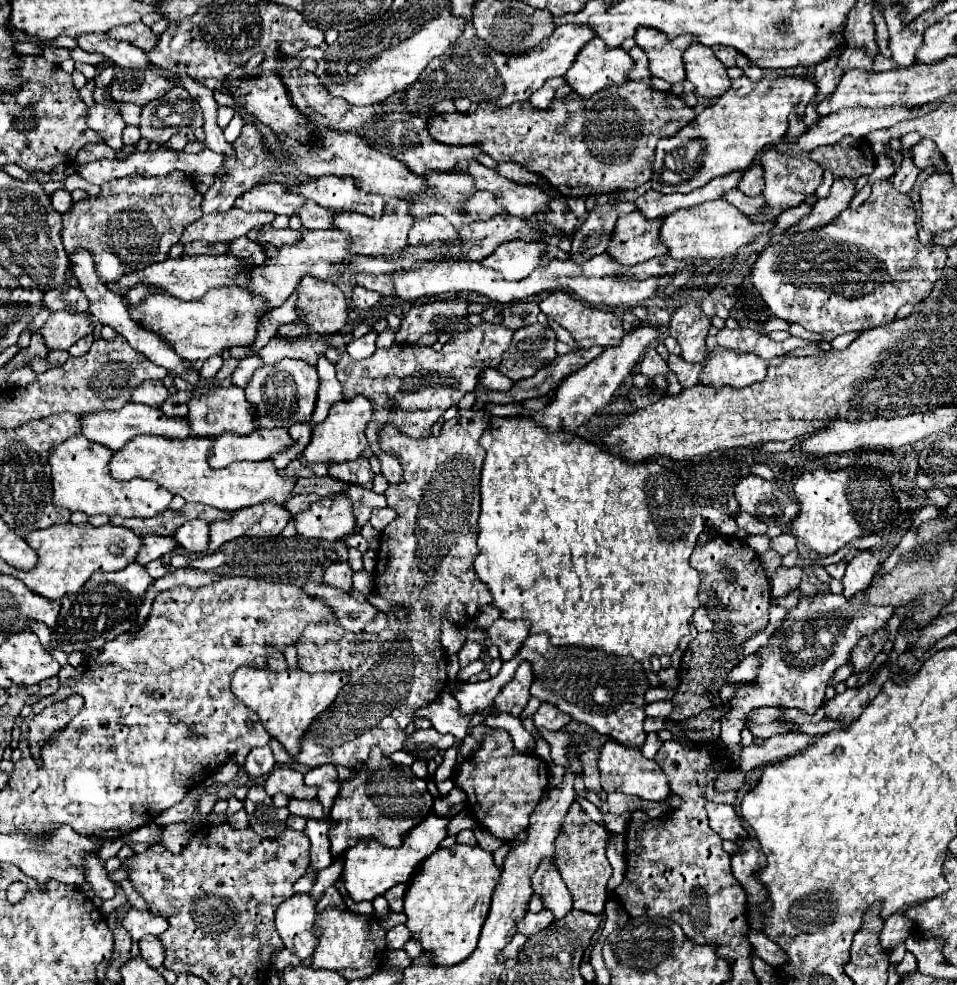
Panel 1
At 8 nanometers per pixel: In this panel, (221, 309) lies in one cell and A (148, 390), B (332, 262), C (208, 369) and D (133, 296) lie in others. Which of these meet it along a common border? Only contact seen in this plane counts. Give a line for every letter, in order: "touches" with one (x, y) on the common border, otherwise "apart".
A: apart
B: touches (258, 297)
C: touches (212, 355)
D: touches (143, 296)

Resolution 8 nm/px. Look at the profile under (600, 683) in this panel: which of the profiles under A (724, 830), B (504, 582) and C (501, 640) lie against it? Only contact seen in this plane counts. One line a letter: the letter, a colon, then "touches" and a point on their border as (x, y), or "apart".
A: apart
B: touches (585, 647)
C: touches (519, 648)

